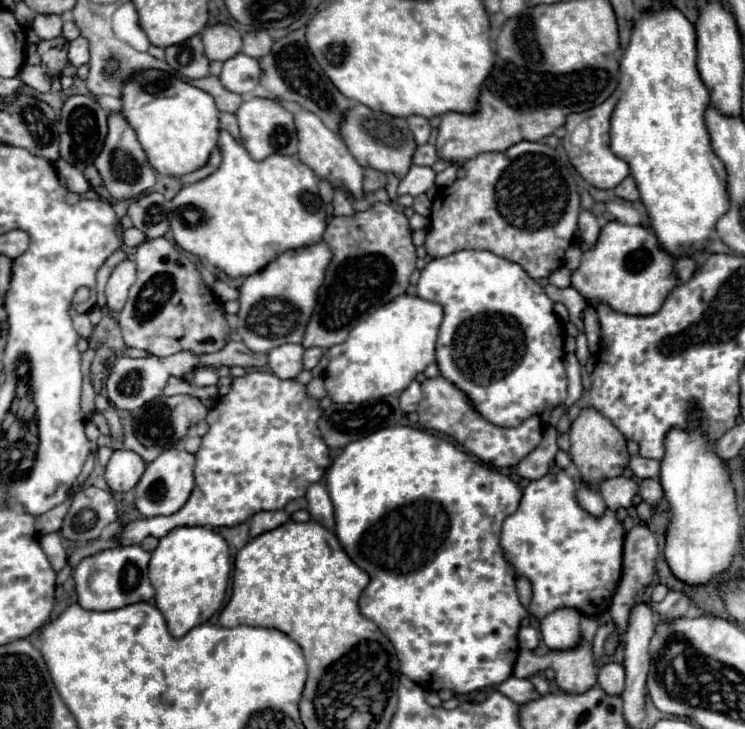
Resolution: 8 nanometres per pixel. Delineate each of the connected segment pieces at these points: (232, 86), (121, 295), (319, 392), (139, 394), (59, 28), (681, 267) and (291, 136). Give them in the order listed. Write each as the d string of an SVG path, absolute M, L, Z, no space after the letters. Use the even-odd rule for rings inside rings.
M237 54L223 62L223 72L219 78L229 92L249 96L257 88L259 76L261 76L259 62L245 54Z
M125 260L121 262L105 288L105 296L107 296L107 308L113 312L121 312L125 302L127 302L127 292L131 288L131 284L135 282L135 262L133 260Z
M321 376L313 378L313 380L307 384L307 394L309 394L311 398L319 398L319 400L327 396L327 394L325 394L325 382L323 382Z
M181 350L181 354L171 354L169 358L161 358L161 356L153 356L153 354L149 354L145 358L123 356L111 366L105 388L107 388L109 400L115 408L135 410L135 408L141 408L145 402L153 400L155 396L159 396L171 376L177 380L183 380L191 386L217 386L219 378L223 378L227 374L229 374L229 368L205 366L205 364L201 364L201 354L193 354L191 350Z
M47 14L47 16L35 16L31 22L31 28L37 32L39 38L47 40L47 38L57 38L63 32L63 20L55 14Z
M695 256L677 258L677 260L675 260L675 272L677 272L677 276L679 276L679 282L687 282L687 280L693 276L695 266L697 266Z
M253 96L241 104L241 108L237 110L237 120L243 146L247 148L253 160L263 160L271 154L285 154L285 156L297 154L297 130L293 122L293 112L283 102L275 98Z

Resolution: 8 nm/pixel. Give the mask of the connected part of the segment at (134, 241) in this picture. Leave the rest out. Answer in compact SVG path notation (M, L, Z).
M127 228L127 230L123 230L121 238L123 238L123 244L127 244L127 246L139 246L141 242L147 240L145 234L139 232L137 228Z

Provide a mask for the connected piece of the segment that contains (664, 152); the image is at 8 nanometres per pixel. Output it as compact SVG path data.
M667 6L657 12L641 12L633 22L629 46L619 62L619 88L623 94L611 114L611 150L629 164L659 246L669 254L677 254L681 246L689 246L697 252L713 236L719 216L729 208L725 166L713 154L713 148L709 146L709 132L705 130L705 108L711 100L705 84L701 82L695 60L695 28L679 8Z

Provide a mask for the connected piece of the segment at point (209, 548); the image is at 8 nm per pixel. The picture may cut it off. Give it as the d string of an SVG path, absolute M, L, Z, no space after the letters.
M175 528L151 552L149 580L155 588L155 604L167 620L173 638L183 638L195 626L209 622L221 610L231 574L231 556L227 542L211 528Z

